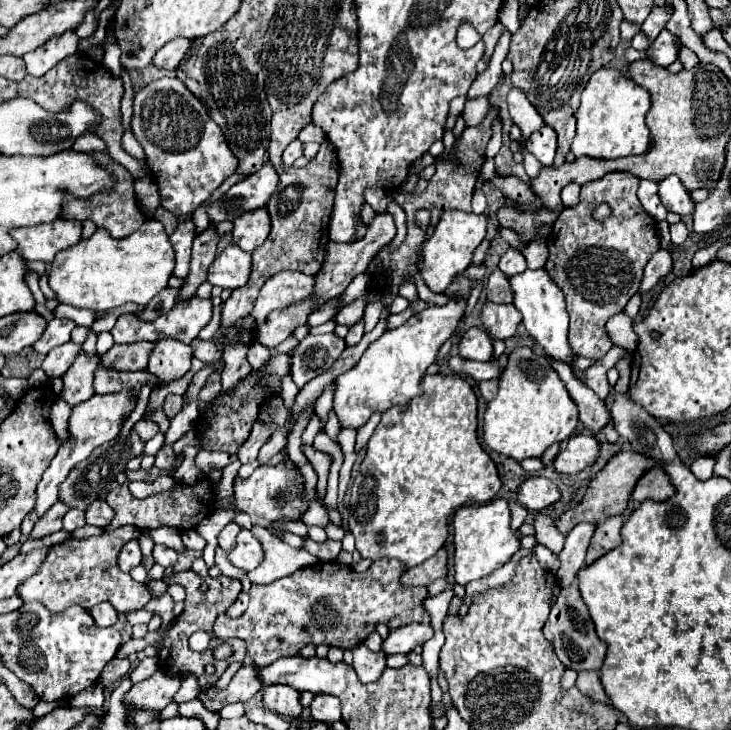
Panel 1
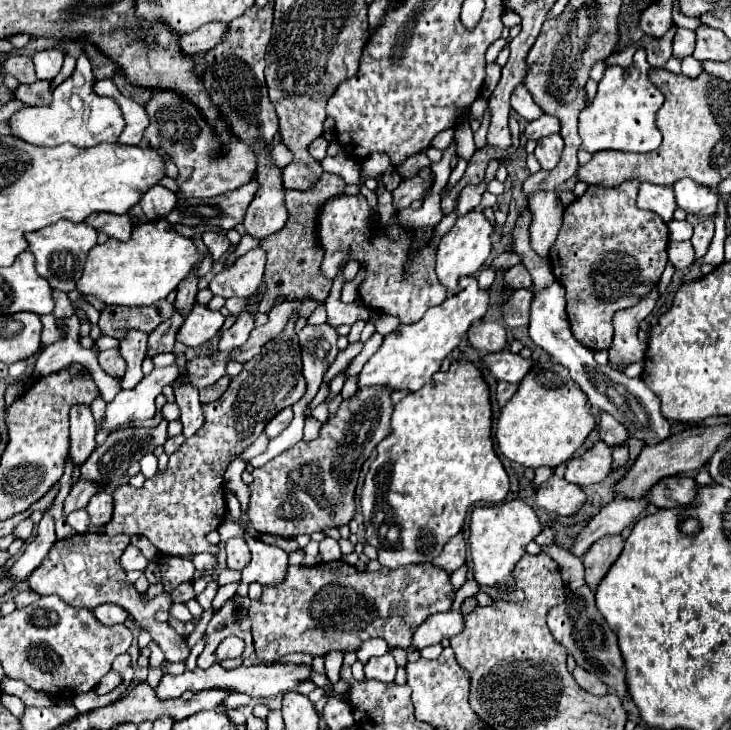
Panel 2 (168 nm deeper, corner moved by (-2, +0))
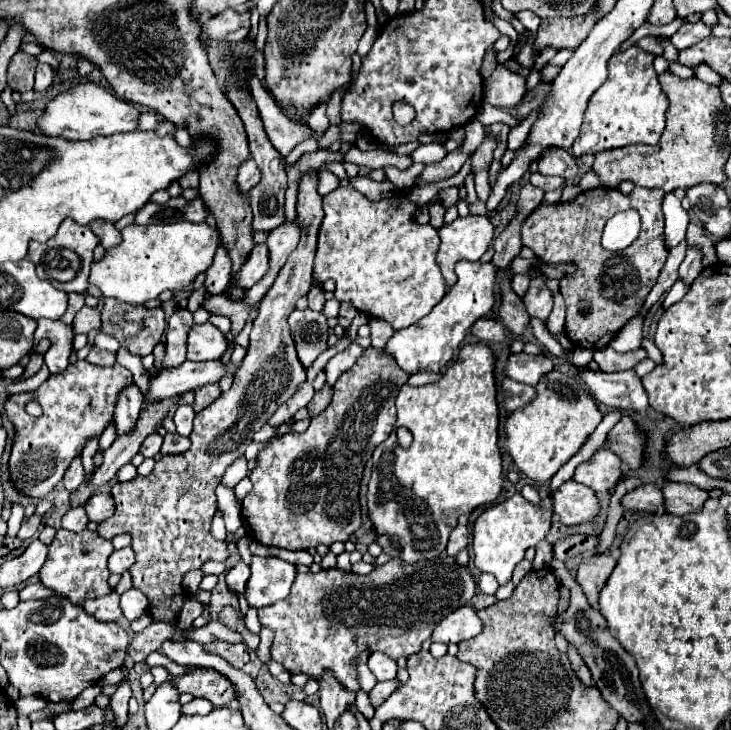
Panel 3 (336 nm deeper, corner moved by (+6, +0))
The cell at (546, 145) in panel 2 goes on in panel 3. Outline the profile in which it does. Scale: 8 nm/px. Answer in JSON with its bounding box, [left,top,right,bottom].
[538,150,578,180]

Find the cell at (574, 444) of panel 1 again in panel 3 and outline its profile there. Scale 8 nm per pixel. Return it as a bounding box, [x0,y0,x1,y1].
[572,448,622,494]

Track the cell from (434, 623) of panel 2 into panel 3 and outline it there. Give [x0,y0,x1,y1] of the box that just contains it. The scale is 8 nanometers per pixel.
[432,606,482,644]

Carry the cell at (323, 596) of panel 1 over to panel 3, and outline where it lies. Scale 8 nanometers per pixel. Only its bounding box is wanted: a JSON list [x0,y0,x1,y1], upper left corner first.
[258,556,476,692]

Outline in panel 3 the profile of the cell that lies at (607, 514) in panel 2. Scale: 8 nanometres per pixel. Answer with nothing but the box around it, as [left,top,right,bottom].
[622,484,662,512]

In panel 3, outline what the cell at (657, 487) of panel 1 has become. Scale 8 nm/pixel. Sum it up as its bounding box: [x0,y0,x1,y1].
[660,480,708,516]

